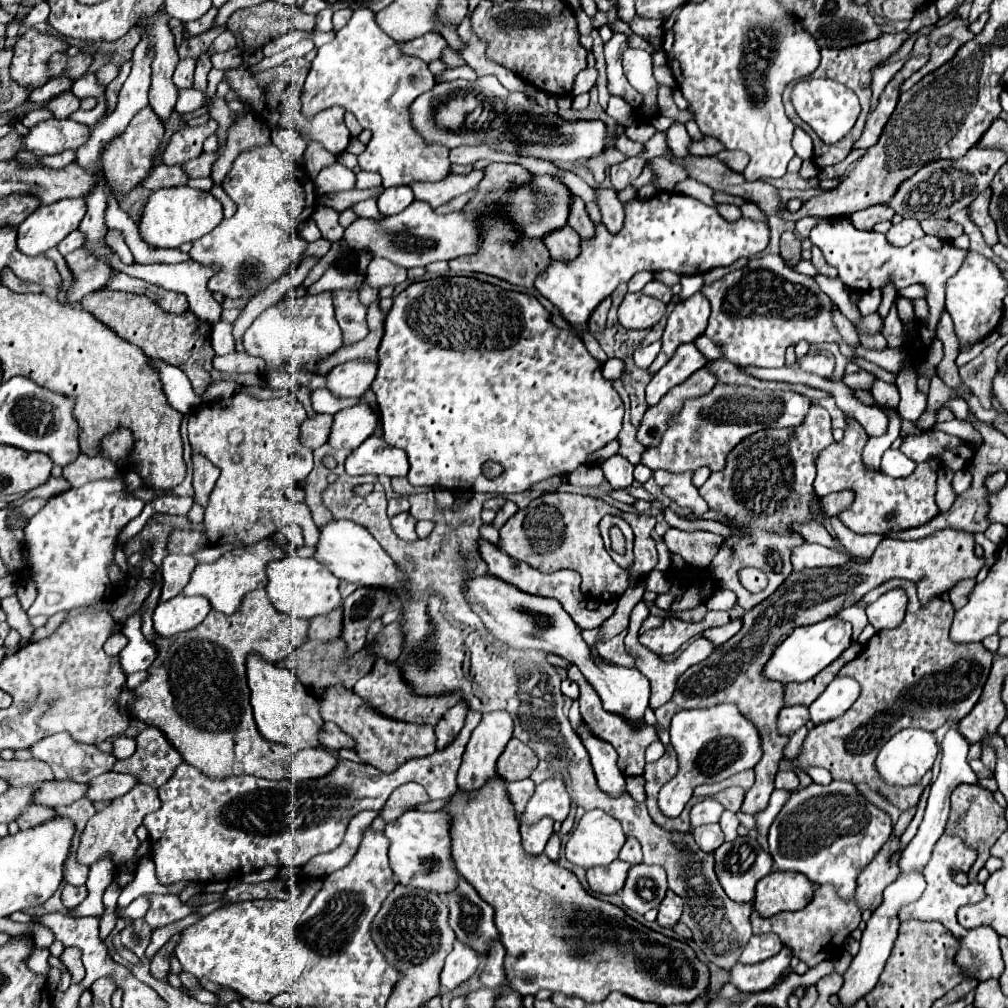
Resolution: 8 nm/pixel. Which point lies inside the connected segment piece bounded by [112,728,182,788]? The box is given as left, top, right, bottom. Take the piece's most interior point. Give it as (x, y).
(154, 761)

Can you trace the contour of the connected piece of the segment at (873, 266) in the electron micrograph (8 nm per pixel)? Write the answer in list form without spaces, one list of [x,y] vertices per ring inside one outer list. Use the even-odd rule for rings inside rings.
[[[848,216],[822,218],[822,222],[810,232],[810,240],[814,246],[818,246],[822,250],[822,254],[830,262],[830,266],[838,268],[840,280],[850,290],[866,292],[872,288],[882,288],[886,284],[894,284],[896,288],[906,288],[912,284],[924,286],[924,290],[926,290],[924,300],[928,304],[928,316],[922,322],[918,322],[916,332],[912,336],[914,342],[910,342],[906,346],[908,358],[914,364],[922,362],[926,350],[930,348],[930,344],[936,338],[936,326],[938,326],[940,316],[944,312],[946,278],[950,278],[950,274],[958,272],[958,266],[962,266],[962,258],[966,256],[966,250],[954,248],[952,242],[940,240],[936,236],[924,236],[920,240],[910,242],[904,248],[896,248],[896,246],[890,246],[890,242],[886,242],[884,234],[856,230]]]

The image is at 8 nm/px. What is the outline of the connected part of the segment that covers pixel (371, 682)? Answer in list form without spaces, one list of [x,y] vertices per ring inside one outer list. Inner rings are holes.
[[[374,662],[370,674],[360,678],[352,688],[352,692],[360,696],[376,712],[392,720],[410,722],[410,724],[428,724],[428,726],[436,726],[438,720],[444,716],[444,712],[458,702],[458,698],[414,698],[414,694],[410,694],[410,688],[406,688],[406,682],[402,680],[398,668],[386,666],[386,662]]]

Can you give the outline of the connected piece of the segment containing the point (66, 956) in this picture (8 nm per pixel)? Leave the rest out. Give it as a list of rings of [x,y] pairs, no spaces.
[[[64,948],[64,952],[60,954],[60,962],[70,972],[72,984],[78,984],[84,978],[84,972],[80,970],[80,960],[82,960],[82,952],[78,948]]]

